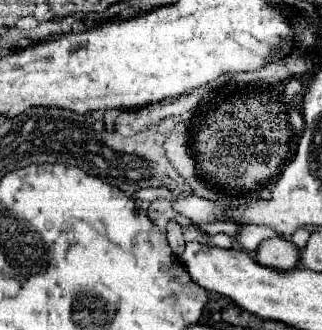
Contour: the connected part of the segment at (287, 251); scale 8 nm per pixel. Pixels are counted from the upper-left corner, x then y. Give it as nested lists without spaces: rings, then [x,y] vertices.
[[[274,236],[270,240],[264,240],[256,248],[256,260],[262,262],[264,266],[278,270],[296,268],[298,258],[300,258],[300,248],[290,238],[284,236]]]

